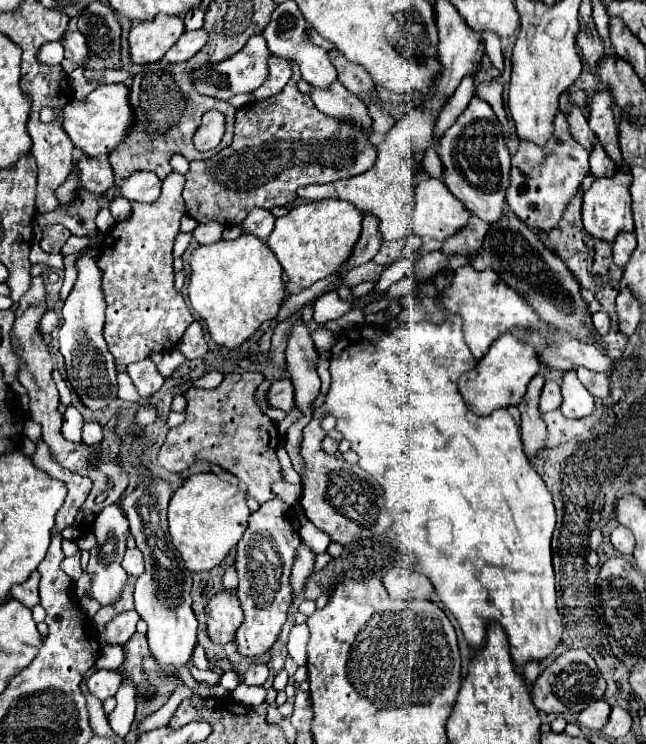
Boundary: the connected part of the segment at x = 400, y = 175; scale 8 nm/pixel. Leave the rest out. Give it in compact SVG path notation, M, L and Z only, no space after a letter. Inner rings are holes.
M386 143L378 145L378 161L374 163L372 169L368 169L362 175L350 177L350 179L340 179L334 183L316 183L316 185L304 185L298 189L298 195L306 201L316 201L324 197L336 197L336 199L346 199L352 201L364 215L374 215L378 217L380 225L380 237L382 241L394 241L394 239L404 239L408 237L410 231L410 217L414 211L414 187L413 180L418 172L418 164L408 161L396 153L390 153Z

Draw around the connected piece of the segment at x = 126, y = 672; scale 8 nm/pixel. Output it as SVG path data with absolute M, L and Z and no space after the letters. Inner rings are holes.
M136 633L132 639L128 639L128 643L124 645L124 665L122 665L122 675L132 679L132 683L136 687L140 687L140 697L144 701L150 701L156 697L156 691L150 687L148 677L142 671L142 661L144 657L150 657L150 649L148 649L148 641L146 635Z

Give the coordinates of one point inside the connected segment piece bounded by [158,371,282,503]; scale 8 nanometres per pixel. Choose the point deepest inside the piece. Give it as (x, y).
(224, 426)

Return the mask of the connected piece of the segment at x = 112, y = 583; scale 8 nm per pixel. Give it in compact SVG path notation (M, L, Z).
M120 507L102 509L96 515L92 531L96 535L96 545L90 549L90 563L88 563L88 573L92 579L92 597L100 605L110 605L112 601L116 601L116 597L120 595L120 589L126 585L126 579L128 579L128 573L124 573L120 565L126 551L126 541L128 541L128 519L120 511Z

